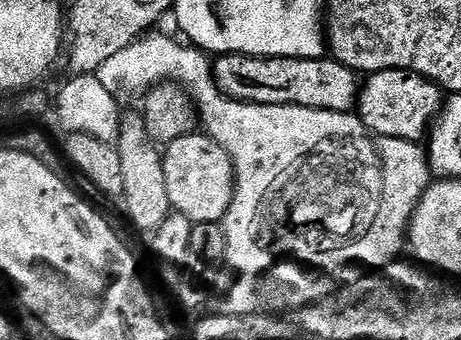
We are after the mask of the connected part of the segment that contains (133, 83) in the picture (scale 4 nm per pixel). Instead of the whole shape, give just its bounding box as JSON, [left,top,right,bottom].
[94,33,434,315]

